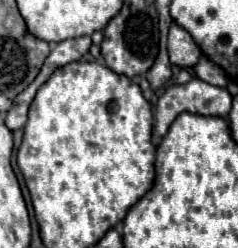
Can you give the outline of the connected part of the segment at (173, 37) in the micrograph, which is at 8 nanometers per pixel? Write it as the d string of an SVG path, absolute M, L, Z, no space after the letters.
M172 21L170 33L168 33L168 53L170 53L172 65L194 67L202 51L196 47L192 35L188 35L188 31L178 31L176 21Z

